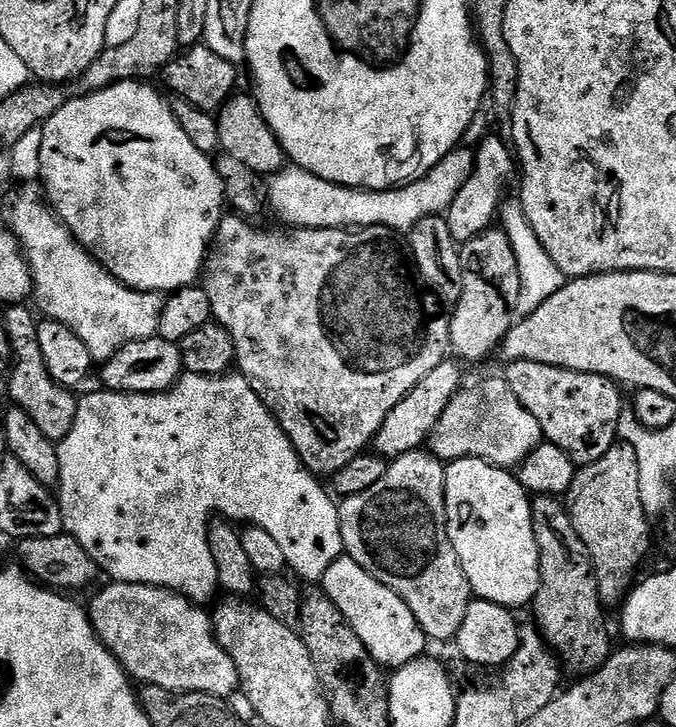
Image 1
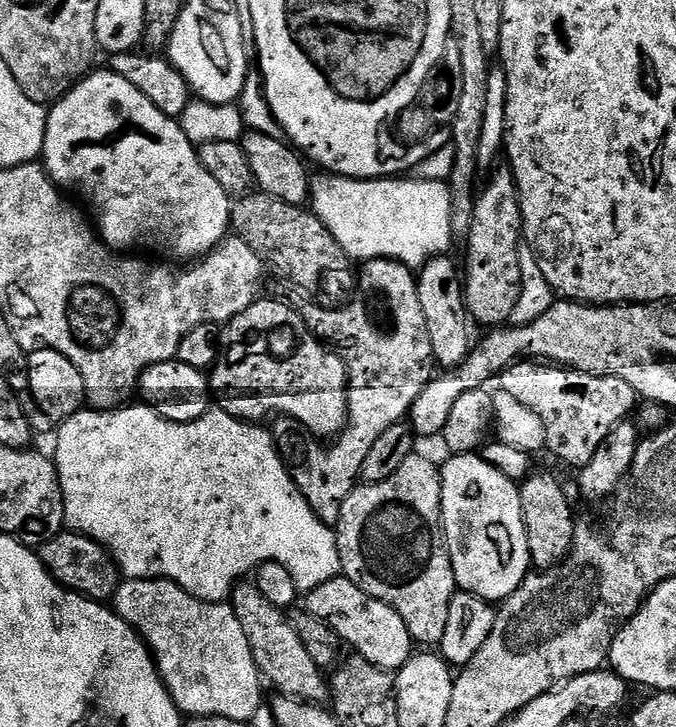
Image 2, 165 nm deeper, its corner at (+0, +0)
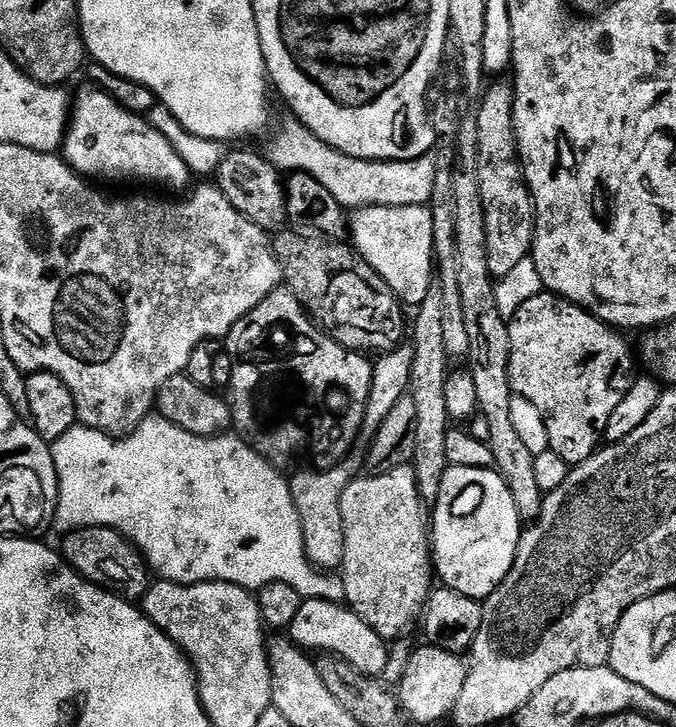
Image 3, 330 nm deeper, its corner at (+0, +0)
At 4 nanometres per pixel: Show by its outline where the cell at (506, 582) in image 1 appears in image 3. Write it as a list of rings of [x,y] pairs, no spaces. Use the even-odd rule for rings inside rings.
[[[450,466],[442,478],[442,490],[436,499],[434,511],[436,511],[436,513],[431,513],[430,516],[430,543],[432,546],[434,572],[438,577],[439,583],[450,590],[458,590],[458,594],[466,594],[470,598],[481,602],[487,600],[488,596],[494,594],[496,587],[510,574],[510,570],[514,566],[516,551],[520,545],[522,521],[518,510],[514,506],[514,498],[510,498],[510,490],[506,486],[506,482],[501,478],[499,472],[492,468],[453,468]]]

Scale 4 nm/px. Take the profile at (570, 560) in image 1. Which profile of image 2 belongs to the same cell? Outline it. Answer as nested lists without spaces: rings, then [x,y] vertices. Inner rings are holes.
[[[536,470],[519,485],[519,490],[529,561],[535,567],[537,564],[540,570],[560,564],[572,550],[572,538],[577,526],[577,521],[572,518],[572,504],[563,486],[550,473]]]

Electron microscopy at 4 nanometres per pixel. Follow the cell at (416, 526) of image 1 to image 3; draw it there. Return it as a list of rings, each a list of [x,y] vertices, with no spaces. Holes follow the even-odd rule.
[[[405,466],[353,480],[342,494],[342,530],[346,534],[342,579],[347,607],[356,612],[358,618],[370,625],[385,642],[401,639],[415,620],[417,623],[428,602],[428,593],[434,587],[430,520],[426,515],[426,505],[420,501],[414,470]]]

